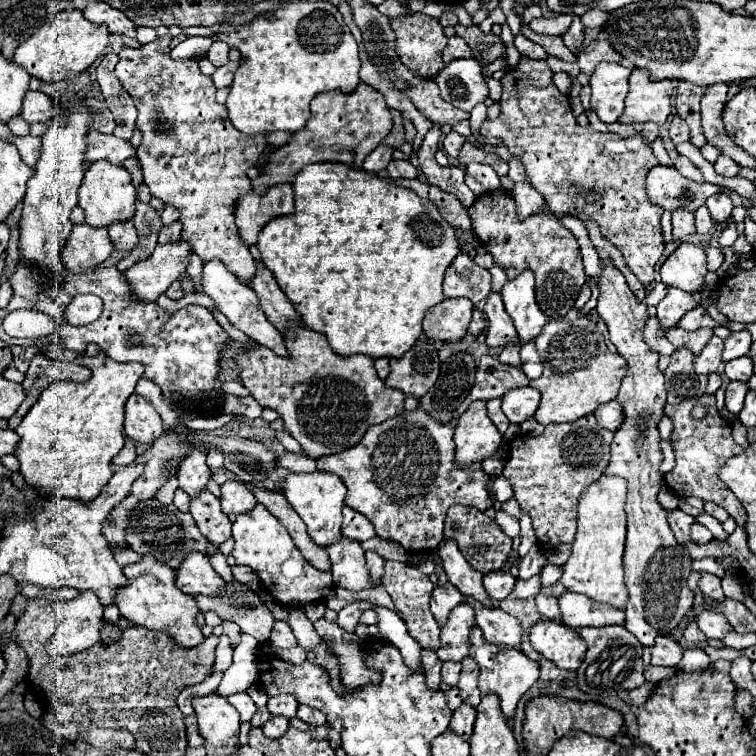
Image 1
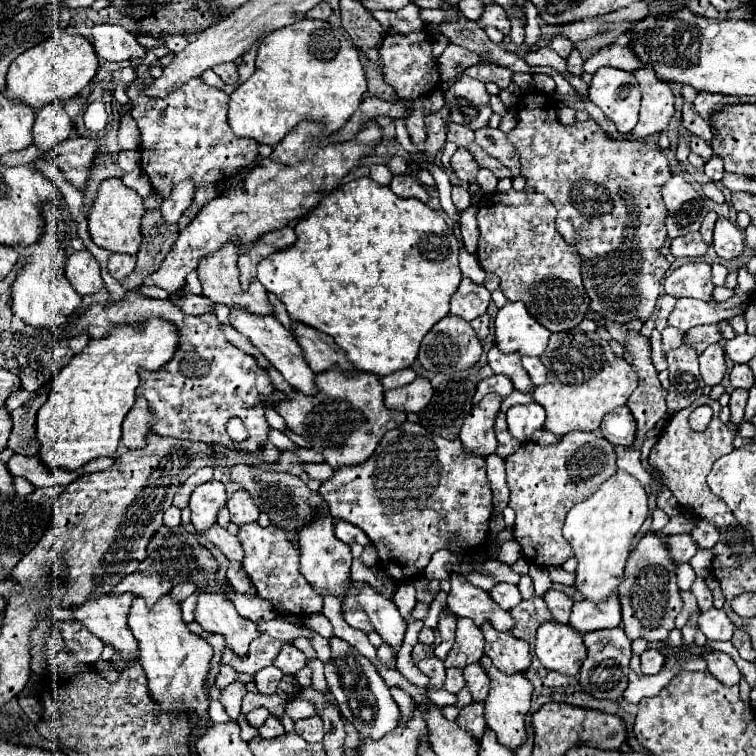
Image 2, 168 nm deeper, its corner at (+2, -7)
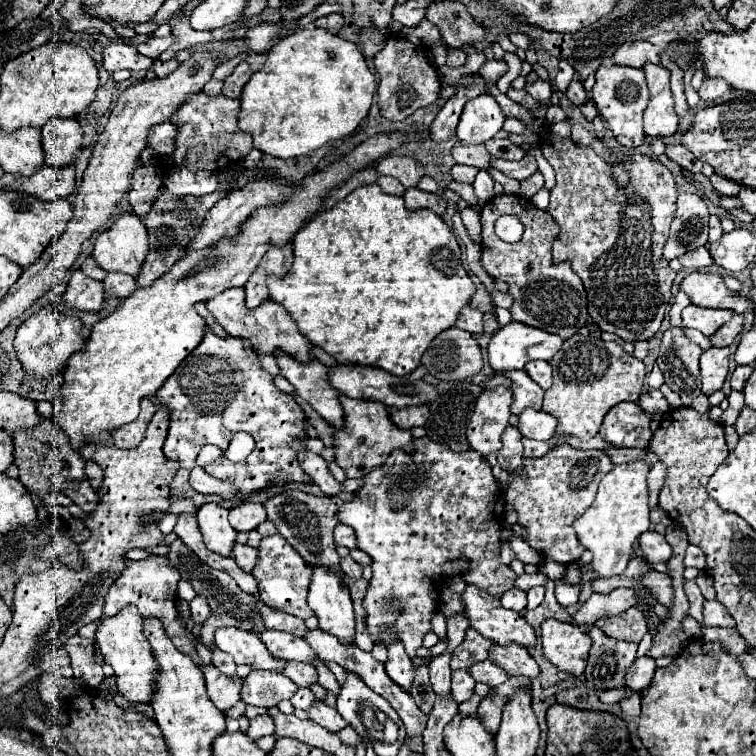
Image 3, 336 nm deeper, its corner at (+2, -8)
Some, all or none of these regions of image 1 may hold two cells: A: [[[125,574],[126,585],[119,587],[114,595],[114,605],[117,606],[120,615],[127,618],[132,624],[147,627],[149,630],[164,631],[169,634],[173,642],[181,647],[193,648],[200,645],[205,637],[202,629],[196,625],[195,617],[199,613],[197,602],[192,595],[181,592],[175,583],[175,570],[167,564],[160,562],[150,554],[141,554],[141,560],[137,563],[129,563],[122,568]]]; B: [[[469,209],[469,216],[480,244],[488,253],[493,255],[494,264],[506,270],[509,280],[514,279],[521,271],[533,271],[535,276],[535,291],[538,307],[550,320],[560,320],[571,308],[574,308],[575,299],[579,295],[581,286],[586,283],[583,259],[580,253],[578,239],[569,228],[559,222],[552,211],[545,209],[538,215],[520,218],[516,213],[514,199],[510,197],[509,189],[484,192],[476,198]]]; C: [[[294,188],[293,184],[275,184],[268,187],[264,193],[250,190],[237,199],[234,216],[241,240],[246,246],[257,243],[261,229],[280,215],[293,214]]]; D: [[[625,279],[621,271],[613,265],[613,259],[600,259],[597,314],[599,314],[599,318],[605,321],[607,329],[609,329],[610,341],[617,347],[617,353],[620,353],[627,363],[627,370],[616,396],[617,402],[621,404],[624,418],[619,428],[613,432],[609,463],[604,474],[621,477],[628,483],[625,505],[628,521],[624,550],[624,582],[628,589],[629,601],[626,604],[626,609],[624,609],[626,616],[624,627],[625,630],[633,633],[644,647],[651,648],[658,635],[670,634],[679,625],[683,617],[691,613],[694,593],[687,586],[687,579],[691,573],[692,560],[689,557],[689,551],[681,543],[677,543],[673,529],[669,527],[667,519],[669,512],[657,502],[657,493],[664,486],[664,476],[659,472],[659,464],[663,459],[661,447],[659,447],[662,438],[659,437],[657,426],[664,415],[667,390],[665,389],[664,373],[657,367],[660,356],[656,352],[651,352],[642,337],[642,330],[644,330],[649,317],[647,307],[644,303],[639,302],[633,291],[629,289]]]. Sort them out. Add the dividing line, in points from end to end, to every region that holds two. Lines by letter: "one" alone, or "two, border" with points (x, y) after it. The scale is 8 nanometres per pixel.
A: one
B: one
C: one
D: one

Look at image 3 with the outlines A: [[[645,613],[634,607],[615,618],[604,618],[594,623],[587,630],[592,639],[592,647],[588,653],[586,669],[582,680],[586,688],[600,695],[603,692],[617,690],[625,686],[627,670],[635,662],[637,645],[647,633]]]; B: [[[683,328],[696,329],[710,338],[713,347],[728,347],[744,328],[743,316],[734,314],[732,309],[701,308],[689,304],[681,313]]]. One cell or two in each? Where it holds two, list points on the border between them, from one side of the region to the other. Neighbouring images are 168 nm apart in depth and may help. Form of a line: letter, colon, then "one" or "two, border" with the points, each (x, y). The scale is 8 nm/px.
A: two, border (594, 626), (598, 626), (609, 636), (637, 643)
B: two, border (733, 313), (721, 325), (710, 337)

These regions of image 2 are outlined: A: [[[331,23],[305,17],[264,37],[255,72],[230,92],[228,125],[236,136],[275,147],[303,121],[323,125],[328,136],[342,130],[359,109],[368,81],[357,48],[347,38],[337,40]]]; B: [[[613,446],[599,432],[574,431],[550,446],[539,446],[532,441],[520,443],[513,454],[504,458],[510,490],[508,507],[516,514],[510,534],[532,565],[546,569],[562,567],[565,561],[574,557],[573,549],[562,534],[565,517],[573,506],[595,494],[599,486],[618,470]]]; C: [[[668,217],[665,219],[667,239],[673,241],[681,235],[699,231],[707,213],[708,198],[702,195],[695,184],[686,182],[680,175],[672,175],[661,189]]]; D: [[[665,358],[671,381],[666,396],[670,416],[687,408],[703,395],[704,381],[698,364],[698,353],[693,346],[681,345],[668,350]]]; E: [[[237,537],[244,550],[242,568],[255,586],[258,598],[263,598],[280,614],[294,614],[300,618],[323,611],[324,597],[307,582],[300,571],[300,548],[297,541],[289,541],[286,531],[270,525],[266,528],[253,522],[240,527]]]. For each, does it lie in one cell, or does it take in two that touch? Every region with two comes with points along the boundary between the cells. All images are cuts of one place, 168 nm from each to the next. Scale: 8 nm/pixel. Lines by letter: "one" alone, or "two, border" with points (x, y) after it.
A: one
B: one
C: one
D: one
E: one

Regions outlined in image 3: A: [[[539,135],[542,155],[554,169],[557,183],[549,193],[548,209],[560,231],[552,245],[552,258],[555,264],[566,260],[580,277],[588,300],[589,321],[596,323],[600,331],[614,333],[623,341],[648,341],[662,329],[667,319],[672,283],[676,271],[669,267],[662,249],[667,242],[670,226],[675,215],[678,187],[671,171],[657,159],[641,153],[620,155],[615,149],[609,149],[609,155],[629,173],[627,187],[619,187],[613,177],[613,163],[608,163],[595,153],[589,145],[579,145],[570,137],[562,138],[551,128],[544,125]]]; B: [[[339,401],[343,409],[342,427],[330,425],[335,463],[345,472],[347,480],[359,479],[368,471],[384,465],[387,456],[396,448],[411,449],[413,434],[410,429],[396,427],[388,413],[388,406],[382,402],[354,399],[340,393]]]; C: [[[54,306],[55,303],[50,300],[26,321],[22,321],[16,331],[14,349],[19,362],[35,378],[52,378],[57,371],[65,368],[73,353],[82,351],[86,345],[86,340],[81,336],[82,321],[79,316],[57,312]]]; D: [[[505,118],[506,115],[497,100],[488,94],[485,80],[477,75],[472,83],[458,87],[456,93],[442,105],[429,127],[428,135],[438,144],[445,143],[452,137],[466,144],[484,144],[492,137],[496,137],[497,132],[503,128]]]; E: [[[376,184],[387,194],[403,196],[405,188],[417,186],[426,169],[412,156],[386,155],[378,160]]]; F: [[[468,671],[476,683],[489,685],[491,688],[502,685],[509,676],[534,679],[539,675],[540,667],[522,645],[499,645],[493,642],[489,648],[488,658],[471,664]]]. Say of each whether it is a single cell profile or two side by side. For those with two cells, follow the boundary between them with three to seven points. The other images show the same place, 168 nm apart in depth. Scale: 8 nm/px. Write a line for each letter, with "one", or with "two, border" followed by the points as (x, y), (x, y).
A: one
B: one
C: one
D: two, border (487, 94), (478, 94), (463, 106), (455, 126), (456, 136)
E: two, border (378, 174), (390, 175), (406, 187)
F: two, border (487, 658), (500, 666), (509, 675)

